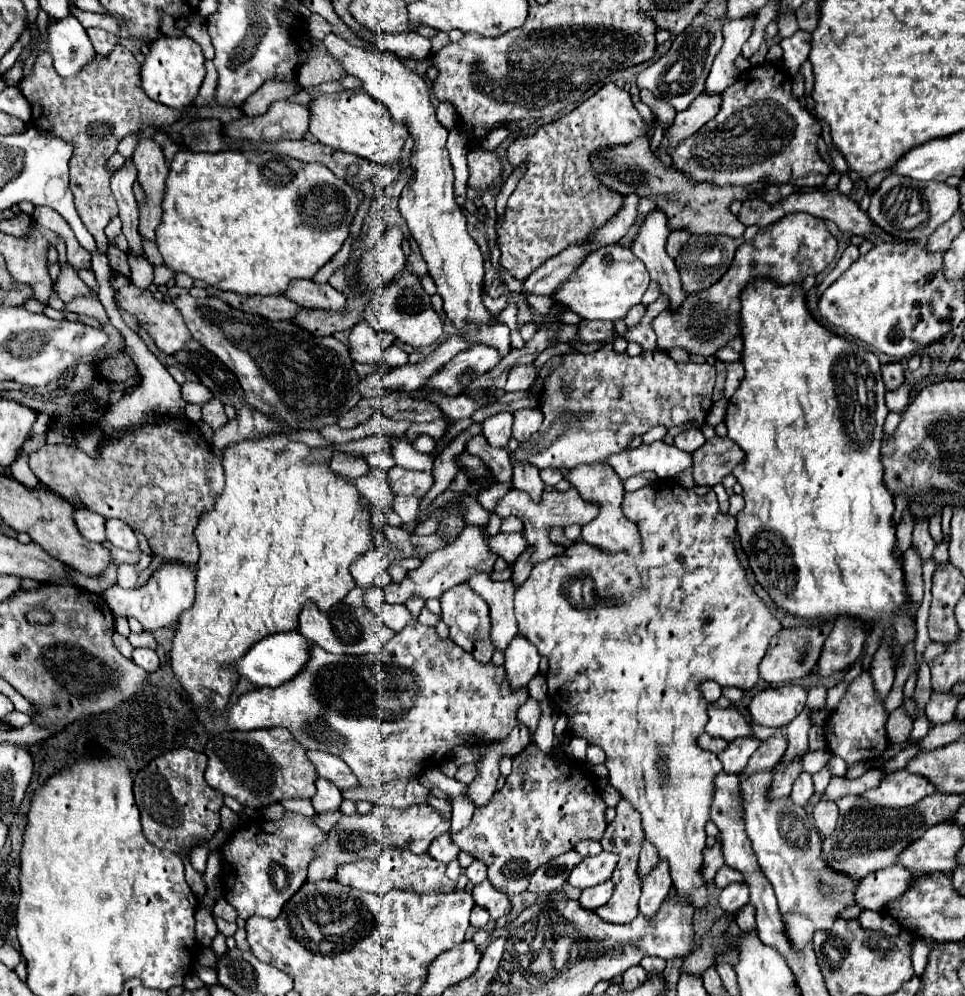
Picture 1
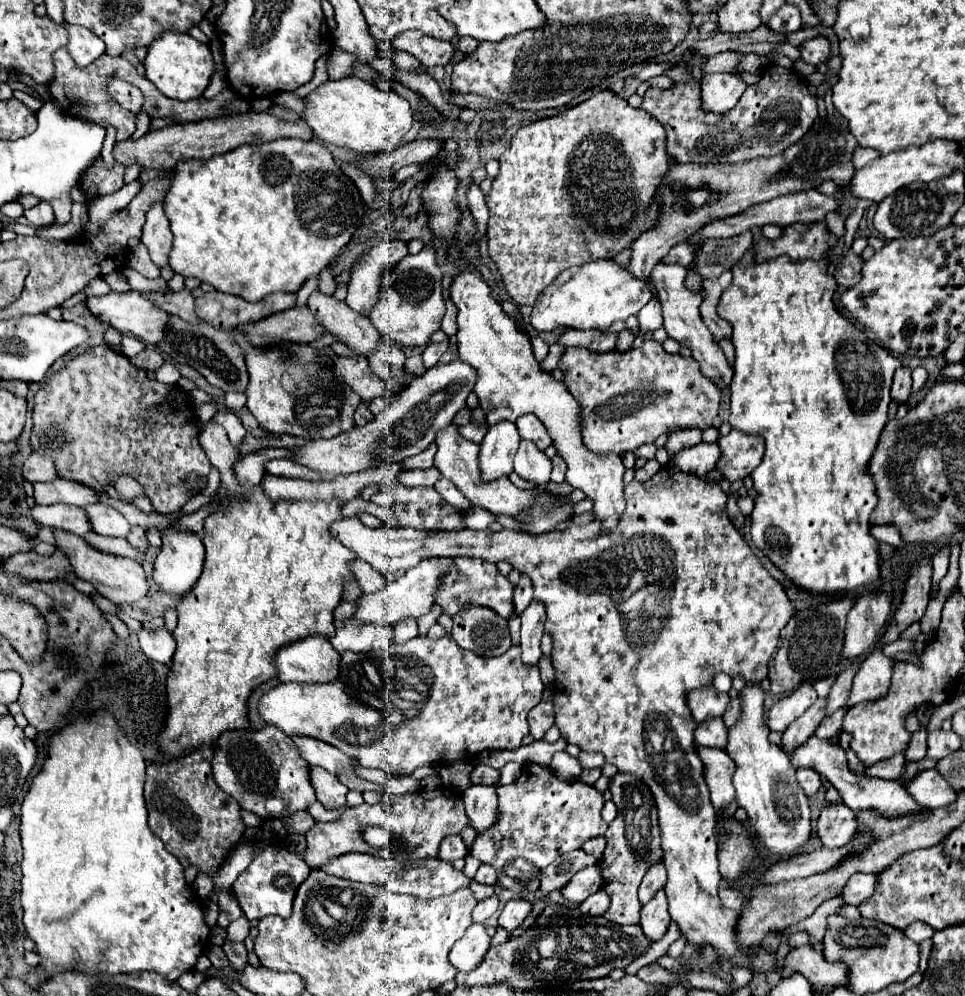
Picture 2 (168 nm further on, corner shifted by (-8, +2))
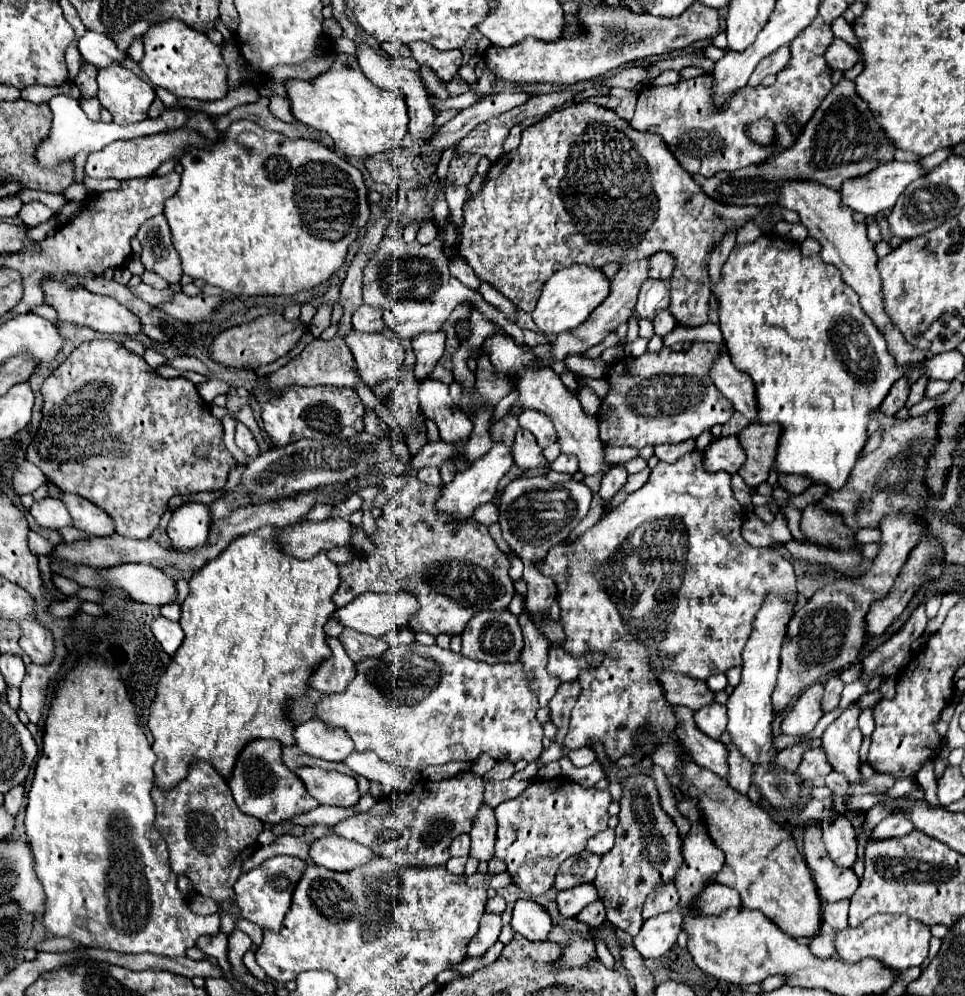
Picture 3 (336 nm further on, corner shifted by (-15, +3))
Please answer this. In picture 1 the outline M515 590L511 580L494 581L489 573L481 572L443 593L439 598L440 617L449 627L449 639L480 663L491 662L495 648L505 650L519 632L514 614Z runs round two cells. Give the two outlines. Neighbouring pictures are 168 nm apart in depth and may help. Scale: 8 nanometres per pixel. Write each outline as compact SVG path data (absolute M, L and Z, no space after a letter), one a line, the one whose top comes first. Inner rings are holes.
M476 573L466 581L478 597L484 599L490 610L490 638L496 649L508 648L509 642L519 632L514 614L514 587L511 580L491 580L489 573Z
M461 583L443 593L439 598L441 620L449 627L449 639L459 645L461 649L471 654L480 663L489 663L495 647L490 638L491 619L490 610L484 599L469 587L468 583Z

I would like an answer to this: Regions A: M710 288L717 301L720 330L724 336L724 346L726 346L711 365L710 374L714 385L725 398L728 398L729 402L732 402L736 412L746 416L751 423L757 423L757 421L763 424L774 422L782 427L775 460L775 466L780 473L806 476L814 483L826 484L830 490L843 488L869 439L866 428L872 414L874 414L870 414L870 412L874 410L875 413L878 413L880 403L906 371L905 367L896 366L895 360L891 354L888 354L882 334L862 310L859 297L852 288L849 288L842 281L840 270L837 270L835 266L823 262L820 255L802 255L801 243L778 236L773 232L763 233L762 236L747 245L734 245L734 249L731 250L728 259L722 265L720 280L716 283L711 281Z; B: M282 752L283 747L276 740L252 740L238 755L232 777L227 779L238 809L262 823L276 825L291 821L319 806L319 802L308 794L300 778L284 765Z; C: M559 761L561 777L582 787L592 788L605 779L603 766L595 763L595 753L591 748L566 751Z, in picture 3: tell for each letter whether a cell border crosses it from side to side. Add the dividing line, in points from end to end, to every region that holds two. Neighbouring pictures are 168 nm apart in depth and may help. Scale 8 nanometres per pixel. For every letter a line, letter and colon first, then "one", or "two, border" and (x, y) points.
A: two, border (724, 349), (731, 361), (751, 379), (755, 386), (756, 418), (758, 420)
B: one
C: two, border (566, 754), (577, 766), (594, 763)

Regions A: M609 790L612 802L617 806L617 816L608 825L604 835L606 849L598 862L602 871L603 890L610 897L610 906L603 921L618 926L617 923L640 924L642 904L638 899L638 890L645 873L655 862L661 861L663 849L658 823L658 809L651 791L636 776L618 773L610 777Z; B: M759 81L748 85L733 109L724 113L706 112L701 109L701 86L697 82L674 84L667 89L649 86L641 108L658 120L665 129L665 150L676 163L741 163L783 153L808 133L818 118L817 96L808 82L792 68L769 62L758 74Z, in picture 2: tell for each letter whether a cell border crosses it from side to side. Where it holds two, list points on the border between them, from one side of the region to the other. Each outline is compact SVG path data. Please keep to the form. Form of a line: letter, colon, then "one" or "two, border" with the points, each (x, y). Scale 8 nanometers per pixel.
A: one
B: one

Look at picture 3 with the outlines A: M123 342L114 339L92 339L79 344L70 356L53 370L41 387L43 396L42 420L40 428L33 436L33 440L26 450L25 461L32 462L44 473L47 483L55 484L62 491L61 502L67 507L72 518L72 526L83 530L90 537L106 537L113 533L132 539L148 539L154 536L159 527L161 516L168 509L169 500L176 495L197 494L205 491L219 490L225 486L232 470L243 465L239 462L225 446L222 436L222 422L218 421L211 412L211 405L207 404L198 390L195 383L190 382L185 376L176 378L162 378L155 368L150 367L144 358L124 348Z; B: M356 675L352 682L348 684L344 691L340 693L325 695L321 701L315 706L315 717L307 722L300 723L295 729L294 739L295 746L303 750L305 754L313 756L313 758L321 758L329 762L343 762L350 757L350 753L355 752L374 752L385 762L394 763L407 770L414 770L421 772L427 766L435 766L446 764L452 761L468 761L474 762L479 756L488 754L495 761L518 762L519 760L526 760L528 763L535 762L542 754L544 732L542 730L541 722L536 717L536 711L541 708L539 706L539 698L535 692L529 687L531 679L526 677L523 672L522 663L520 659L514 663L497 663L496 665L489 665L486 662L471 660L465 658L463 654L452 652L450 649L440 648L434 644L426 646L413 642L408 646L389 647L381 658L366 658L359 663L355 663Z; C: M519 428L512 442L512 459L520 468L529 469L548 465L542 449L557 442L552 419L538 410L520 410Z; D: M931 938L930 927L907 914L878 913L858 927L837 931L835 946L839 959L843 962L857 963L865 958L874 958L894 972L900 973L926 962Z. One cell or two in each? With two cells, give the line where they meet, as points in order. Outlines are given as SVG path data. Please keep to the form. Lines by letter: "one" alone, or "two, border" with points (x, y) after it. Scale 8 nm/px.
A: two, border (62, 491), (79, 494), (103, 509), (111, 517), (115, 532)
B: two, border (315, 717), (330, 727), (342, 728), (351, 740), (353, 750)
C: two, border (520, 427), (524, 427), (534, 436), (541, 449)
D: one

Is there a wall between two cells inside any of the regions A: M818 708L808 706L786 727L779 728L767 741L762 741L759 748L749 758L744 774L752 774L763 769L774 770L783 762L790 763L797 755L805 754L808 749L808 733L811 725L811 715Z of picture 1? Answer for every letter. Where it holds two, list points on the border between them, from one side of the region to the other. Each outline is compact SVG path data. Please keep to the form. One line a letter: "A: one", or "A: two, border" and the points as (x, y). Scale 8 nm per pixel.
A: two, border (786, 727), (787, 745), (782, 754), (782, 761)

